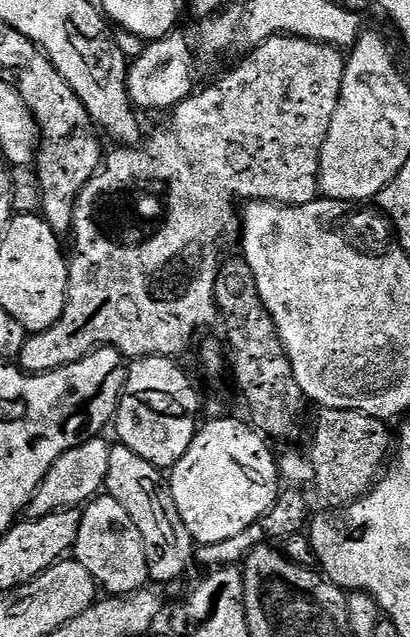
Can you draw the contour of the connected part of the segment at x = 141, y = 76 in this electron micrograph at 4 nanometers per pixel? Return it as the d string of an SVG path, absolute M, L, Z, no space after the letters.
M172 33L166 39L148 42L145 53L141 53L141 57L137 57L130 64L127 73L127 91L136 108L170 112L196 90L195 55L191 52L190 41L179 34Z

